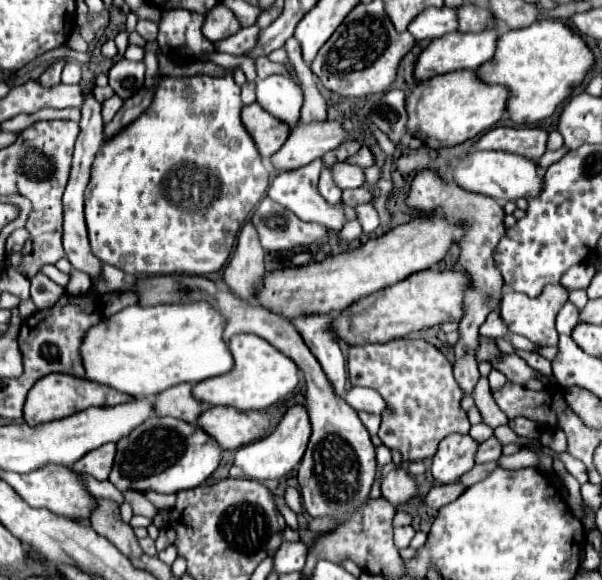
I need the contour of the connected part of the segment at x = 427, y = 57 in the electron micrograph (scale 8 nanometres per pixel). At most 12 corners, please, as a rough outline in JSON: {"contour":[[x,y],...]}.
{"contour":[[500,28],[450,32],[430,42],[414,76],[478,70],[492,60]]}

